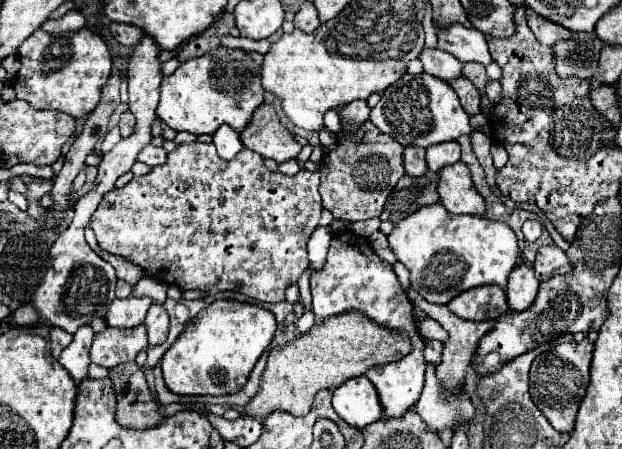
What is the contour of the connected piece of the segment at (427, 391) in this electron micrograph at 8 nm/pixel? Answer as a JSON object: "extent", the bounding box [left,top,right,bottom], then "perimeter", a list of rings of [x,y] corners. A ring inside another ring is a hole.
{"extent":[415,365,475,431],"perimeter":[[[429,365],[425,373],[425,387],[421,393],[421,399],[415,405],[415,411],[431,425],[431,429],[441,431],[441,429],[453,429],[457,423],[467,423],[473,415],[475,409],[471,401],[459,391],[455,397],[443,401],[439,393],[439,383],[435,377],[435,367]]]}

